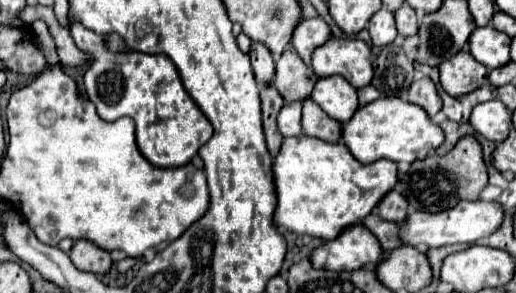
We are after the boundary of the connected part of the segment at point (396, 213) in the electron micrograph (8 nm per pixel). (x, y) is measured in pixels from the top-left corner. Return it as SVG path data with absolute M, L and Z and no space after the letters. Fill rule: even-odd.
M390 191L378 205L378 213L382 219L386 221L394 221L394 223L404 223L408 217L408 201L402 193L398 191Z

